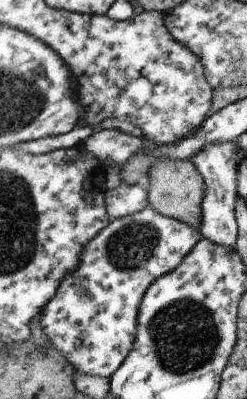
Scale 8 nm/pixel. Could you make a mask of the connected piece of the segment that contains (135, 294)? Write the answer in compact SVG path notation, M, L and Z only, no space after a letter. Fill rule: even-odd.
M148 206L144 211L129 215L125 218L115 219L101 234L95 239L94 242L89 243L86 246L85 253L81 261L81 266L70 274L61 285L61 289L58 290L56 297L44 311L44 329L45 333L51 339L52 344L57 350L60 350L66 359L74 365L76 372L81 372L84 375L94 375L96 377L104 377L112 379L122 365L129 359L129 356L133 354L134 347L137 343L137 336L139 333L139 315L141 314L141 307L145 298L145 295L149 293L149 289L160 279L163 275L169 273L174 268L180 265L180 262L190 253L190 250L202 240L202 234L199 228L191 226L182 220L171 218L170 216L163 216L162 212L159 212L154 206Z

